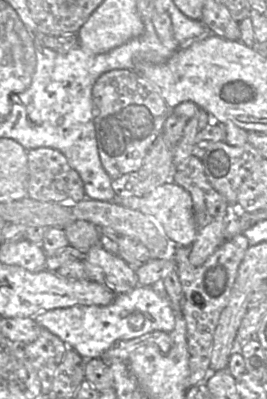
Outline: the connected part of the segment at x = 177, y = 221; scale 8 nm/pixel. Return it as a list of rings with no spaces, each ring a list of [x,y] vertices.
[[[170,180],[152,190],[144,196],[132,195],[129,197],[115,197],[118,204],[139,210],[154,220],[160,232],[179,246],[191,246],[198,234],[193,212],[193,200],[188,191]]]

